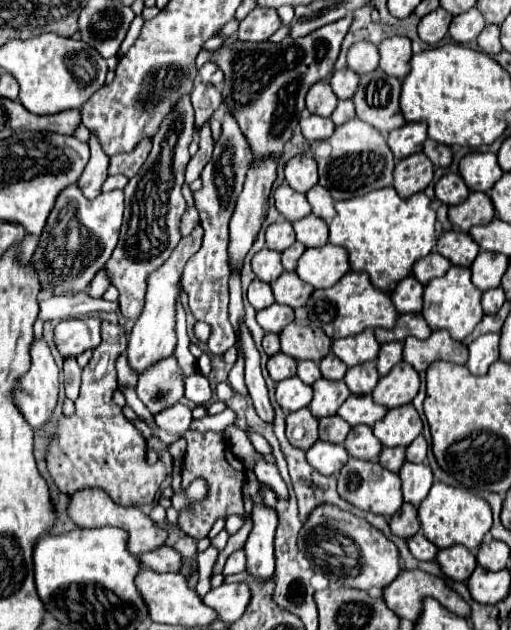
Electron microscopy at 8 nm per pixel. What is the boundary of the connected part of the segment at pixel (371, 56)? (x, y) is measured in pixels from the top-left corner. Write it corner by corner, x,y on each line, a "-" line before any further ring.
357,42
347,52
347,66
359,76
373,72
377,64
379,64
379,52
377,46
371,42

